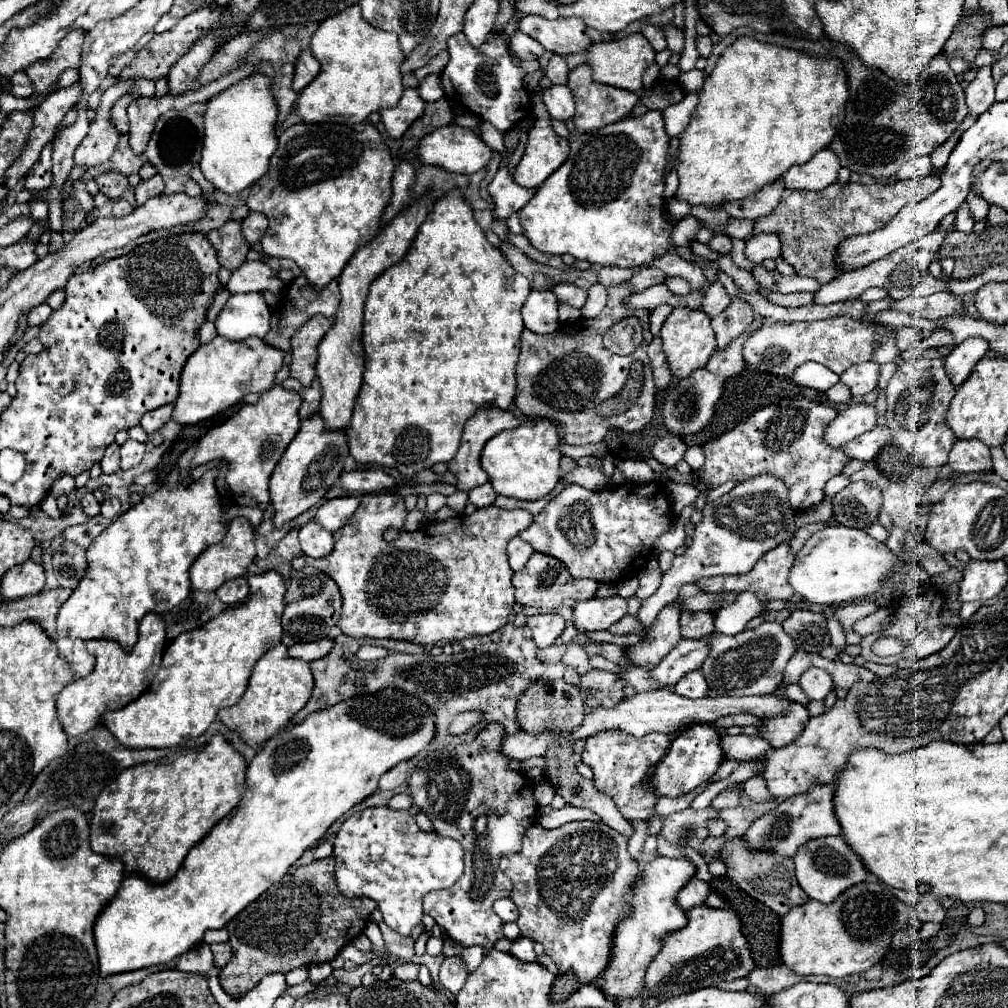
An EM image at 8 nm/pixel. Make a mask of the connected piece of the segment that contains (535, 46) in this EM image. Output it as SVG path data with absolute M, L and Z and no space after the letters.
M516 31L510 39L510 49L518 59L540 59L542 53L546 51L536 39L532 39L530 35L524 35L520 31Z

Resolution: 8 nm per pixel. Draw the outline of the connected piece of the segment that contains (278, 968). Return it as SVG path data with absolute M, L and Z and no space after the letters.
M326 857L322 861L312 861L310 865L290 869L280 883L272 885L264 895L260 895L254 903L240 911L228 923L232 959L220 971L222 989L236 999L248 993L264 975L288 973L296 967L332 961L346 945L350 945L358 935L362 935L378 903L374 903L372 899L346 899L336 887L338 885L334 883L334 859Z

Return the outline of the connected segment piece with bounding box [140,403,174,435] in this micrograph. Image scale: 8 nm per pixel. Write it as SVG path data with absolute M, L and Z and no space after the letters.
M174 403L166 405L166 407L160 407L158 411L150 411L150 413L146 413L146 415L142 417L140 425L144 427L144 431L146 431L148 435L152 435L152 433L158 431L166 421L170 421L172 411L174 411Z

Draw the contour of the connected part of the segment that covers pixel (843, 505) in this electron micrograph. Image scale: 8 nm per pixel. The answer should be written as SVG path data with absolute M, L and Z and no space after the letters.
M854 481L834 495L834 521L846 527L870 527L882 507L882 493L876 485Z

